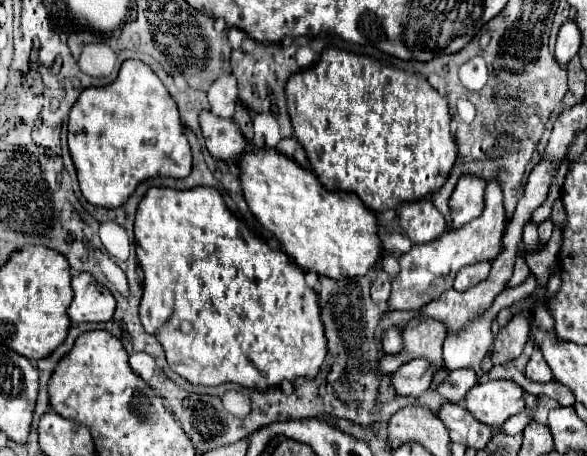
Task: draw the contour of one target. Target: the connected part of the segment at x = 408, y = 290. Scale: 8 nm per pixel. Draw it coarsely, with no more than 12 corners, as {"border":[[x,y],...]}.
{"border":[[497,178],[475,220],[399,258],[387,310],[415,310],[503,250]]}

